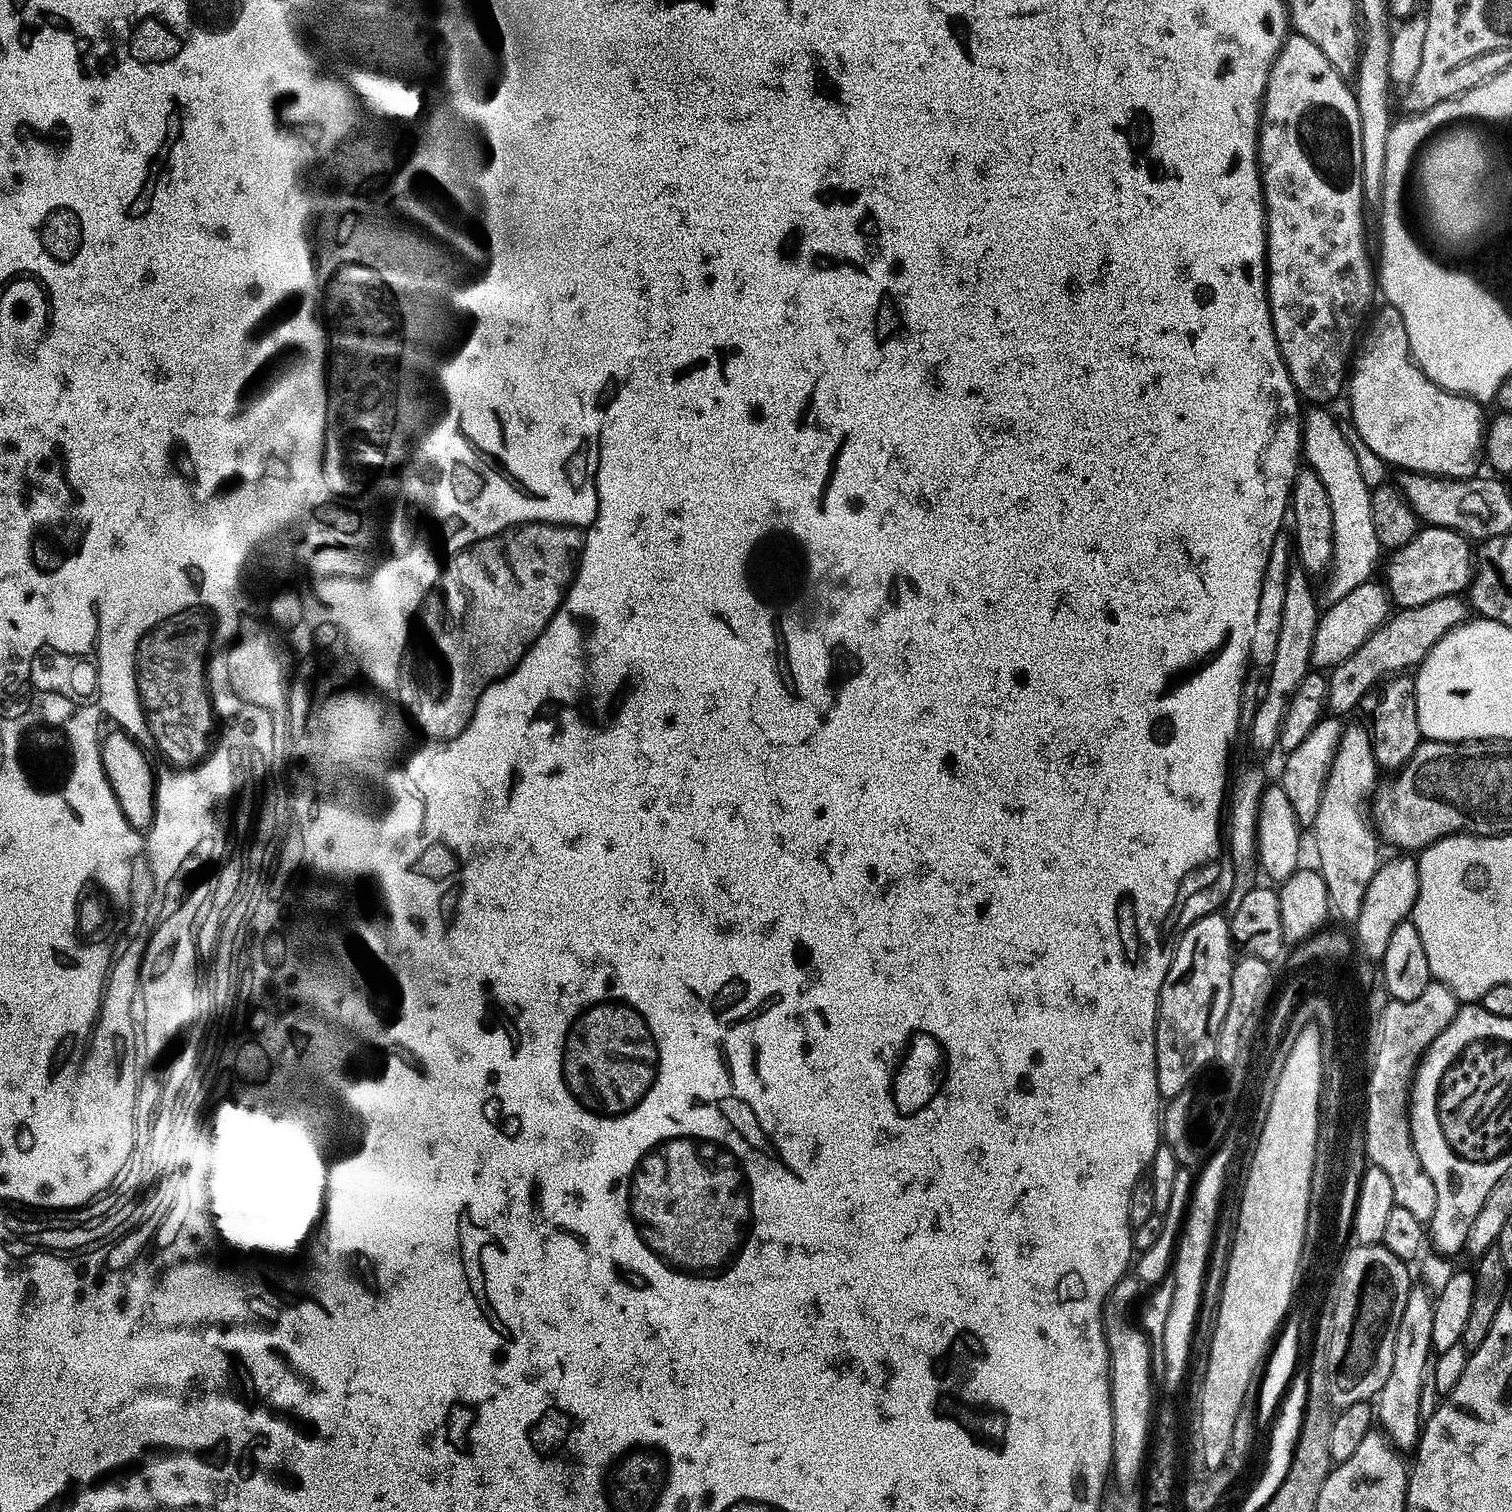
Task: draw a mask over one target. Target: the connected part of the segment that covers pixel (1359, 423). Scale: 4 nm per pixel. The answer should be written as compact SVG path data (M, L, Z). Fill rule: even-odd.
M1403 320L1386 321L1376 344L1380 347L1376 356L1385 360L1385 372L1353 371L1346 388L1347 395L1352 395L1352 420L1365 446L1378 459L1405 468L1409 474L1435 474L1455 481L1475 477L1476 463L1486 448L1483 407L1437 386L1416 367L1411 355L1404 354L1400 368L1395 364L1400 352L1409 351Z

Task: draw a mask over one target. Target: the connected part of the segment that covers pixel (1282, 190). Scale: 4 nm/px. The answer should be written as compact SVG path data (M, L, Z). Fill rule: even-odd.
M1299 34L1293 35L1291 39L1285 43L1284 48L1280 51L1280 56L1276 59L1276 65L1272 67L1272 73L1270 74L1270 82L1268 83L1268 89L1264 95L1264 111L1262 116L1262 123L1260 126L1260 150L1258 153L1258 159L1260 162L1260 182L1264 186L1264 207L1268 214L1268 304L1272 307L1272 325L1276 331L1276 337L1278 338L1278 346L1280 347L1280 353L1284 359L1284 365L1288 368L1288 373L1292 379L1292 385L1297 390L1297 393L1301 401L1307 402L1312 406L1328 406L1331 405L1331 400L1336 400L1346 388L1346 373L1349 371L1348 359L1352 356L1352 347L1356 344L1356 339L1360 336L1360 327L1364 324L1364 315L1368 312L1368 307L1372 304L1372 291L1377 291L1378 280L1374 275L1374 262L1368 258L1368 236L1364 233L1364 208L1366 209L1366 201L1364 198L1364 182L1362 180L1362 118L1360 117L1360 111L1358 110L1358 102L1356 101L1355 91L1350 87L1349 81L1345 77L1338 74L1338 70L1334 70L1334 66L1330 66L1330 62L1326 58L1326 54L1322 54L1322 50L1318 50L1318 46L1314 46L1314 42L1310 42L1305 36Z

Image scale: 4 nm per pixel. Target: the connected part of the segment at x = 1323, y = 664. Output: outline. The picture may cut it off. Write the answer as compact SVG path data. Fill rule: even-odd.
M1367 582L1358 586L1348 597L1319 617L1316 636L1320 640L1317 669L1325 670L1343 664L1352 659L1376 632L1387 625L1394 612L1390 593L1383 583Z

